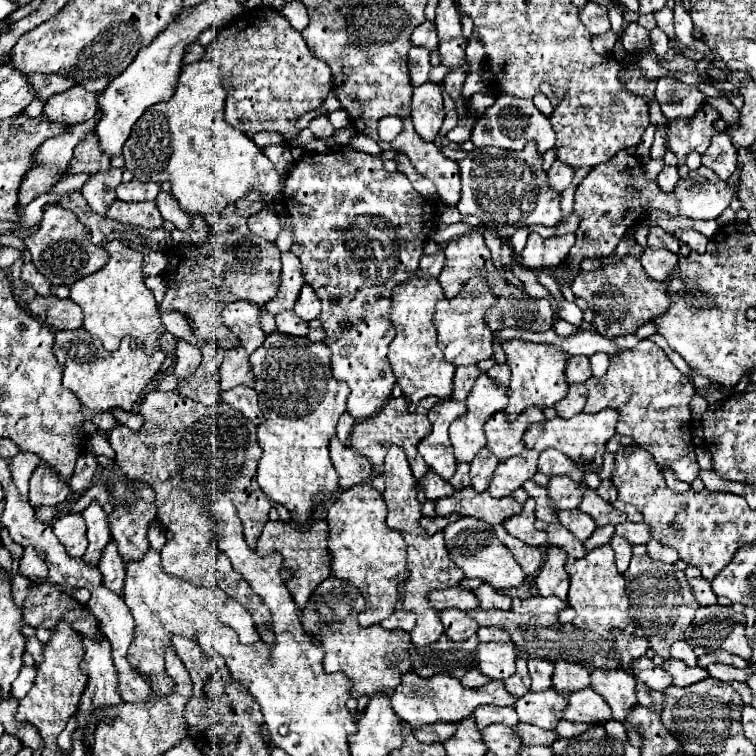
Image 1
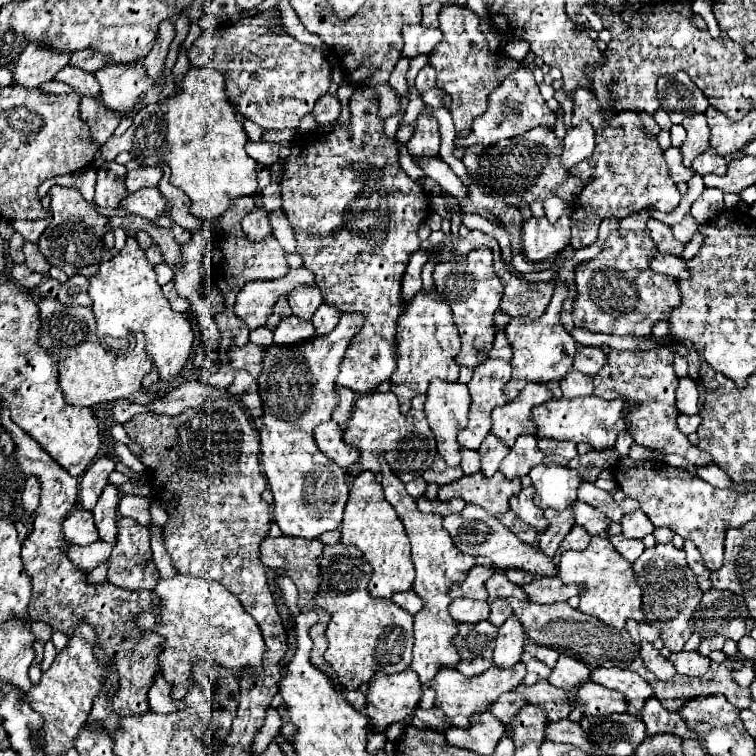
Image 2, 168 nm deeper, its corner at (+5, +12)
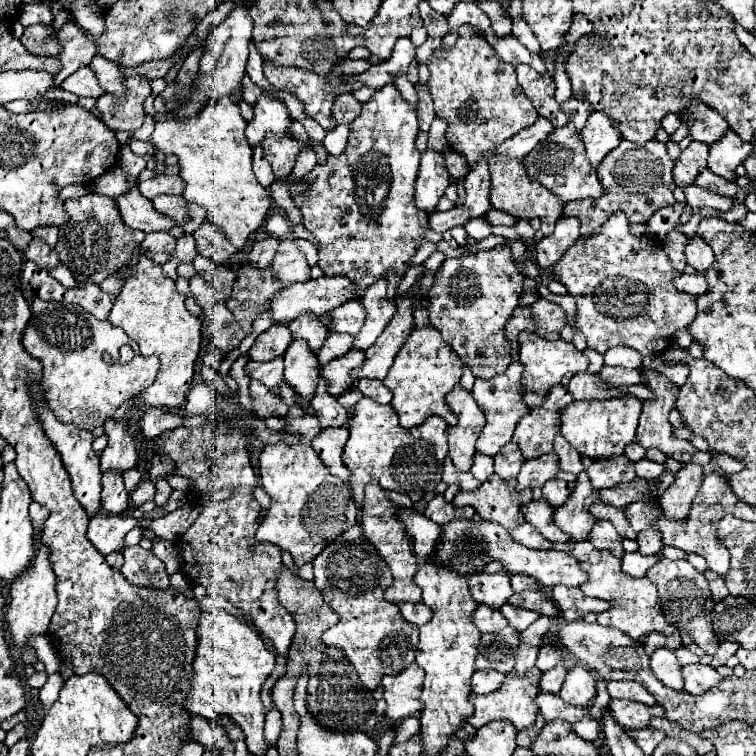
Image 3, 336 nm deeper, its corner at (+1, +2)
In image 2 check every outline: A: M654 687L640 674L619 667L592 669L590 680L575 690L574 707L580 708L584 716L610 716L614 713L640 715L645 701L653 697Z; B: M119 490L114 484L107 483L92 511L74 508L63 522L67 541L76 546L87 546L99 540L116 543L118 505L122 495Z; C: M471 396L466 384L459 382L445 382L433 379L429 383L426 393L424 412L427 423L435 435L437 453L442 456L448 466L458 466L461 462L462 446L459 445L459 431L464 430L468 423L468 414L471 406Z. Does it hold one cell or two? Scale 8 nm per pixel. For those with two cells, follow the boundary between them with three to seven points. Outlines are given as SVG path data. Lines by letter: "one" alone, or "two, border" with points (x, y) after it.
A: two, border (590, 678), (596, 683), (617, 689), (626, 699), (628, 712)
B: two, border (92, 510), (93, 520), (100, 539)
C: one

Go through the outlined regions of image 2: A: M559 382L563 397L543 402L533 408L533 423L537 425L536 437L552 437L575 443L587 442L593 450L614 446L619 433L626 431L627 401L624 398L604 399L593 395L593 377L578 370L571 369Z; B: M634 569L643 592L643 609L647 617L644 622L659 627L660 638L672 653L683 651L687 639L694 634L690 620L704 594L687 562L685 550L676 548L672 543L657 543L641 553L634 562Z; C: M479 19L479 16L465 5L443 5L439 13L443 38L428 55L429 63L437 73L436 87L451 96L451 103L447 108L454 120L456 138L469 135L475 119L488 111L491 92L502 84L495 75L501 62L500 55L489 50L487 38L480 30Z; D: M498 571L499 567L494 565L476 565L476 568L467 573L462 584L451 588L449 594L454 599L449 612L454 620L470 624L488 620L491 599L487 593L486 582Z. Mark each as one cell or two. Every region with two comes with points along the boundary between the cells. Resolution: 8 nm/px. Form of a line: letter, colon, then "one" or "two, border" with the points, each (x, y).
A: two, border (592, 395), (577, 396), (563, 397)
B: one
C: one
D: two, border (454, 599), (456, 597), (467, 597), (489, 603)

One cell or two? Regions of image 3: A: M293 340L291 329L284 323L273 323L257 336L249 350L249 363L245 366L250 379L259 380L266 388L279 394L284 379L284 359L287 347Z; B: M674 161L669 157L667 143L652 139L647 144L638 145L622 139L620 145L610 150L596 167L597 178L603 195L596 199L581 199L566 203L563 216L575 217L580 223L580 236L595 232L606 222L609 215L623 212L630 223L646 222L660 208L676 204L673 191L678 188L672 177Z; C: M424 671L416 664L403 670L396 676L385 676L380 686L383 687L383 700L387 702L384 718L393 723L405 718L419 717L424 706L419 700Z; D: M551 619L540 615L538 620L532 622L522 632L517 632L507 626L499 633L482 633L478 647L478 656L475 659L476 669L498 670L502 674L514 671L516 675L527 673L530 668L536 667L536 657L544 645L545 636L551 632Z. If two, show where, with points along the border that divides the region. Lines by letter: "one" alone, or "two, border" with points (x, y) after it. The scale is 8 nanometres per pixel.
A: two, border (282, 357), (278, 355), (265, 360), (250, 360)
B: one
C: one
D: two, border (520, 633), (513, 656), (514, 670)

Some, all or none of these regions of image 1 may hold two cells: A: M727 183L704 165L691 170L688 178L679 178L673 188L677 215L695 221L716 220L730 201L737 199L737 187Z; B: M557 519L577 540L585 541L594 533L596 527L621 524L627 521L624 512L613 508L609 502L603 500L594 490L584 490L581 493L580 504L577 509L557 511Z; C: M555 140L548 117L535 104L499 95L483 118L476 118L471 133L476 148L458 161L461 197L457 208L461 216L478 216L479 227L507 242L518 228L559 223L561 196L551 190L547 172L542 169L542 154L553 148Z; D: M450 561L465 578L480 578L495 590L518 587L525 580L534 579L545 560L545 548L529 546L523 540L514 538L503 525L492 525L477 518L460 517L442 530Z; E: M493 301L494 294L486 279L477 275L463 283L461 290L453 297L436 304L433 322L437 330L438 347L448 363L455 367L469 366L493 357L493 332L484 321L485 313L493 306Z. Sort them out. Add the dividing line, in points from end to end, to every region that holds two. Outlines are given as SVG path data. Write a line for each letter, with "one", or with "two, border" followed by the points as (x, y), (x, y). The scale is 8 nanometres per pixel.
A: one
B: two, border (576, 509), (587, 513), (597, 526)
C: two, border (476, 147), (494, 145), (505, 149), (520, 150), (530, 142), (538, 152), (542, 153)
D: two, border (493, 527), (492, 531), (495, 537), (513, 555), (515, 561), (528, 578)
E: one

